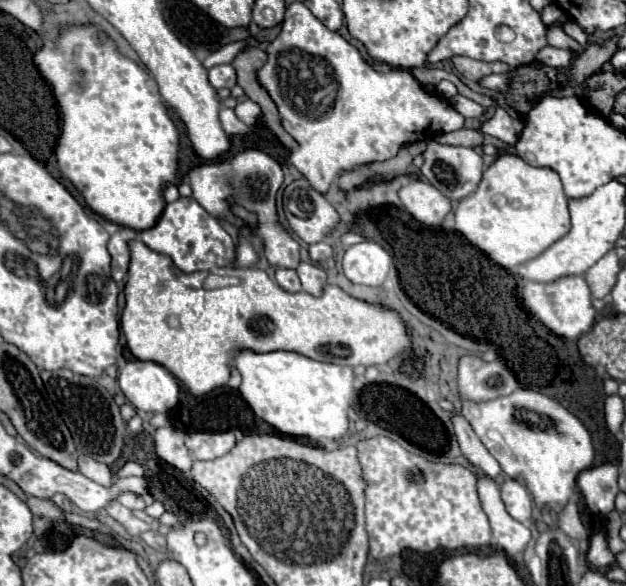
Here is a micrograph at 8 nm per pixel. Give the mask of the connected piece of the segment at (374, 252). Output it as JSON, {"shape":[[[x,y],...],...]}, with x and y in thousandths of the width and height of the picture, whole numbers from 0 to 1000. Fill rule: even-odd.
{"shape":[[[581,411],[553,425],[546,456],[550,469],[572,486],[607,490],[620,469],[626,439],[613,422],[594,411]]]}

